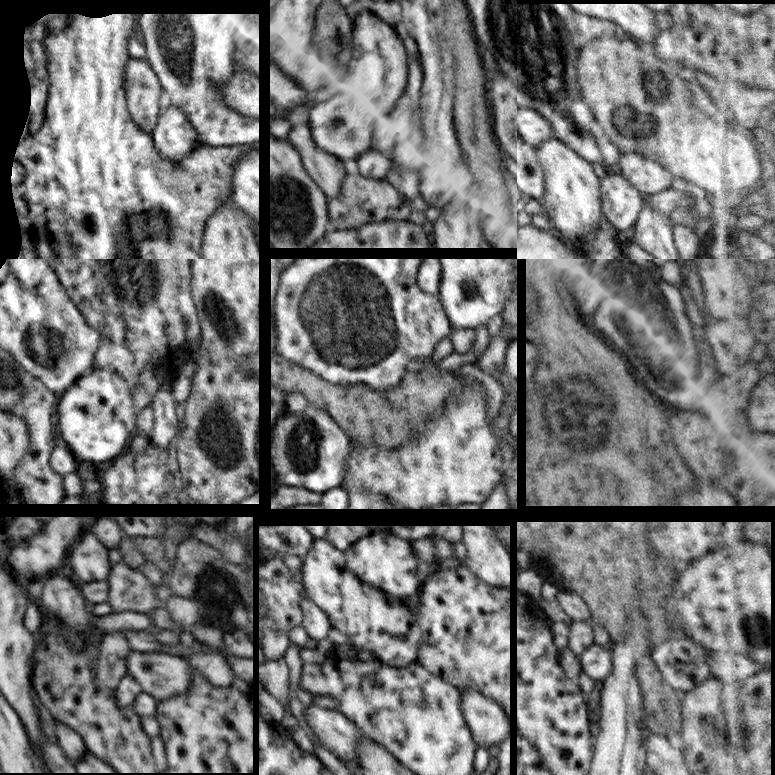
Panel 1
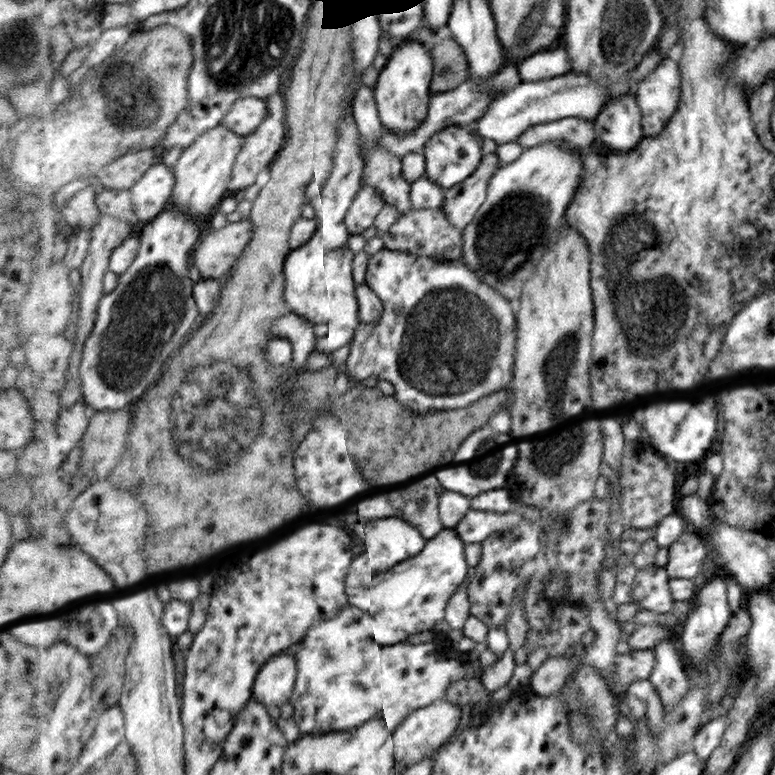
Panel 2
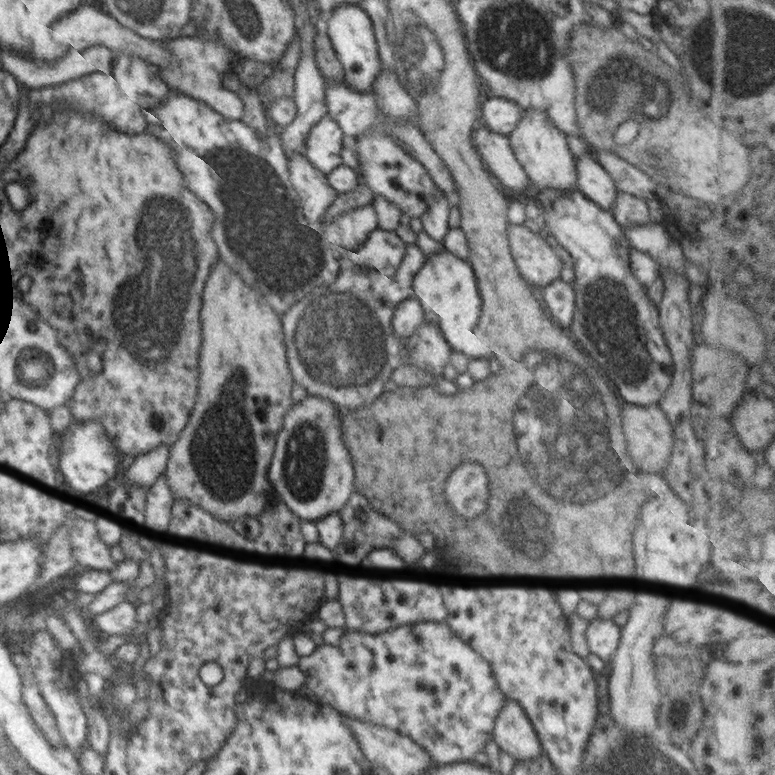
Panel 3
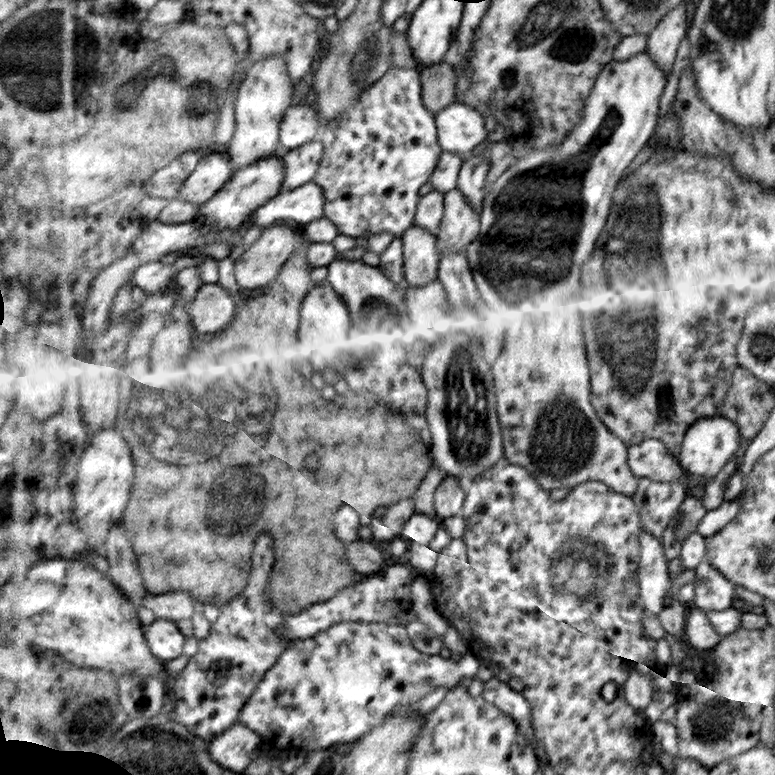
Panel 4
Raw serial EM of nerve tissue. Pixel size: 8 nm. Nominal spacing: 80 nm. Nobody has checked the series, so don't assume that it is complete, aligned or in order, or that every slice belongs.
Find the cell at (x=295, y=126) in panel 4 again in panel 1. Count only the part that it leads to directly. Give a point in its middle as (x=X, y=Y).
(x=529, y=124)

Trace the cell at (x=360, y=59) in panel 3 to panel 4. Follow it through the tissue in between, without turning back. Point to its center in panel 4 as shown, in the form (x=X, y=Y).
(x=433, y=26)

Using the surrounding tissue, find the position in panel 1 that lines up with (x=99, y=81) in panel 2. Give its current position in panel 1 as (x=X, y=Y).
(x=668, y=88)

